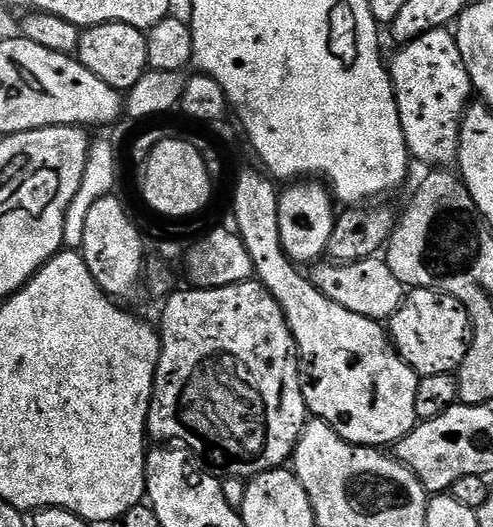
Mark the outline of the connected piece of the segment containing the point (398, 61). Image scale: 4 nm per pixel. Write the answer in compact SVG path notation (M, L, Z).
M448 28L436 29L396 51L393 65L391 61L393 94L410 158L429 165L425 167L452 166L457 159L461 119L470 104L469 95L474 92L454 34Z

